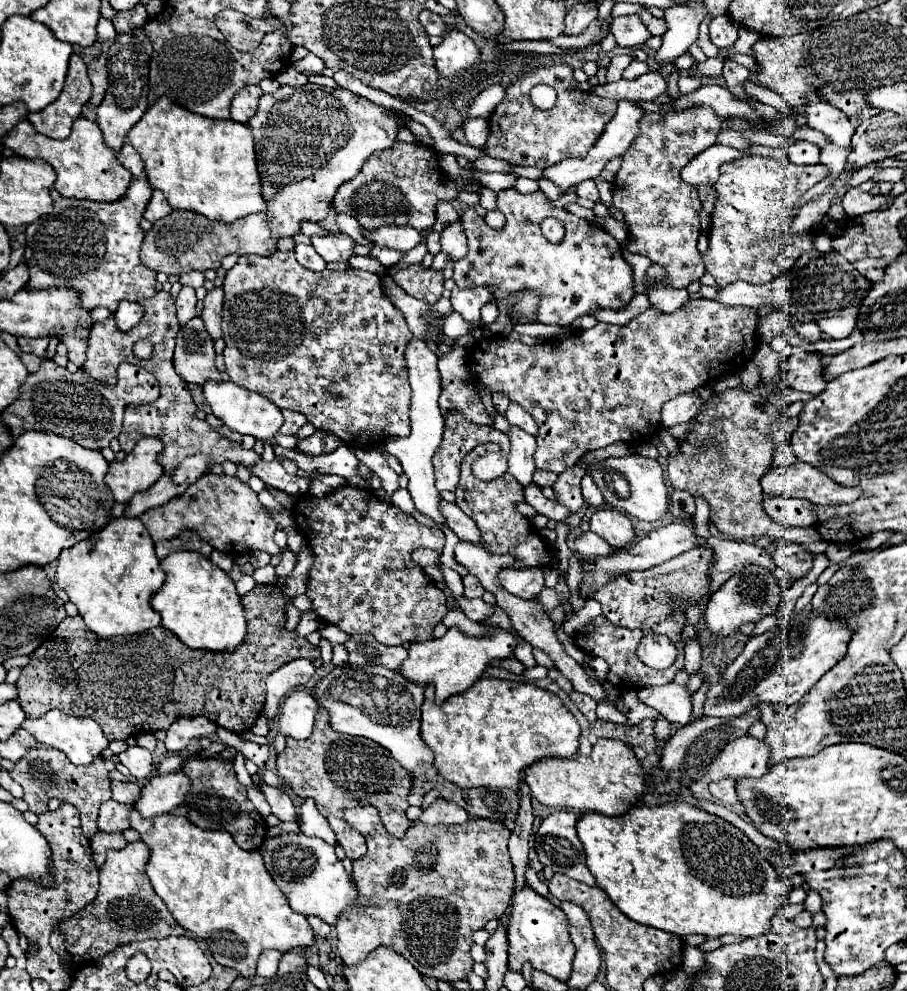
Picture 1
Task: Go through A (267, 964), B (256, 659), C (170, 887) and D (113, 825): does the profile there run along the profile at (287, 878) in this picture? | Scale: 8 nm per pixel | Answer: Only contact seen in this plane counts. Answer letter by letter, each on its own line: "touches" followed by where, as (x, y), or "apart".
A: apart
B: apart
C: touches (279, 888)
D: apart

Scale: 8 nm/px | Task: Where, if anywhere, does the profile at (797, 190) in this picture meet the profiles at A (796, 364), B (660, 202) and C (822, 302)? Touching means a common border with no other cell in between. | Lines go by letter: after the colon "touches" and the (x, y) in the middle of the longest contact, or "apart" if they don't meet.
A: apart
B: touches (703, 263)
C: touches (768, 281)

